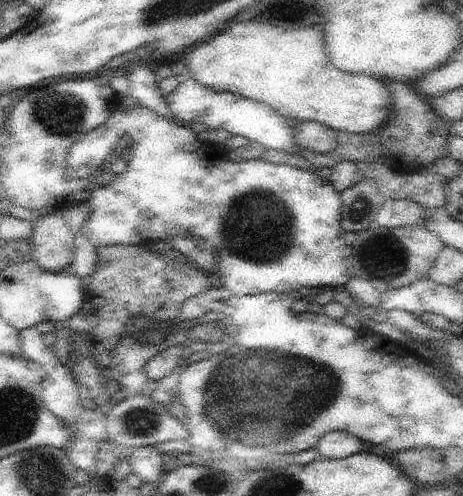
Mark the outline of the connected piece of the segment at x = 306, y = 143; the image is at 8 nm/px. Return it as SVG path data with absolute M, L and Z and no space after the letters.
M299 122L294 130L297 130L296 142L298 142L298 146L312 152L326 154L338 146L338 142L336 142L338 131L320 124L320 122Z

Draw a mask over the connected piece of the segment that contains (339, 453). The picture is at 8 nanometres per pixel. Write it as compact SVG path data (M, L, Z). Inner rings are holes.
M332 431L320 438L315 446L322 456L327 459L343 459L362 452L364 446L360 438L348 431Z

